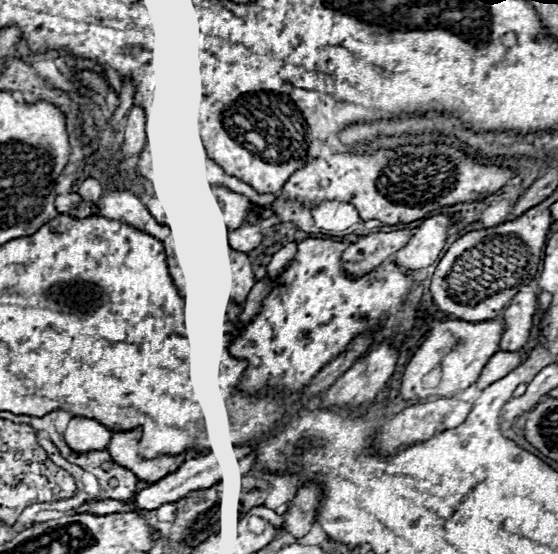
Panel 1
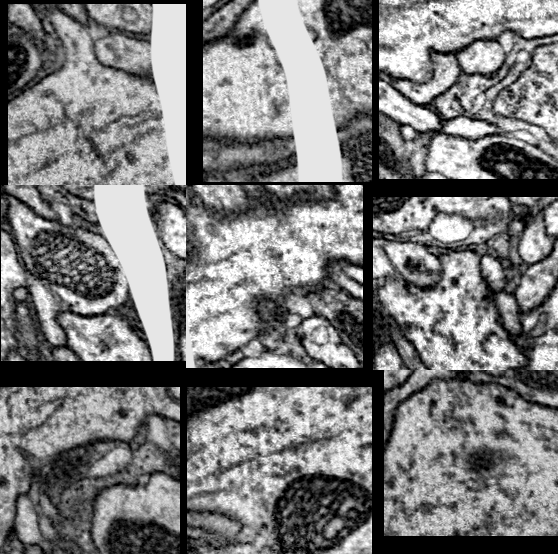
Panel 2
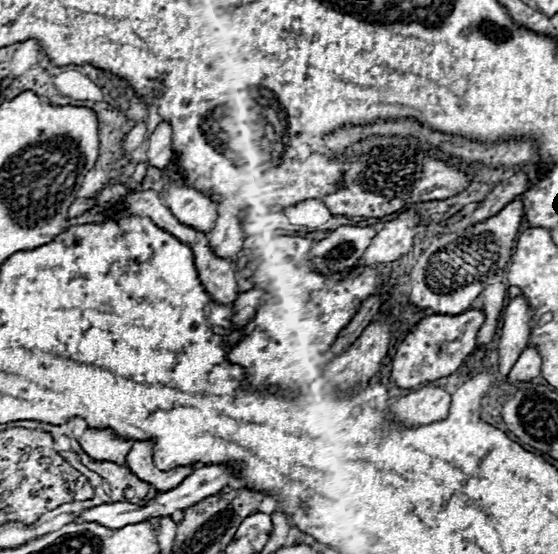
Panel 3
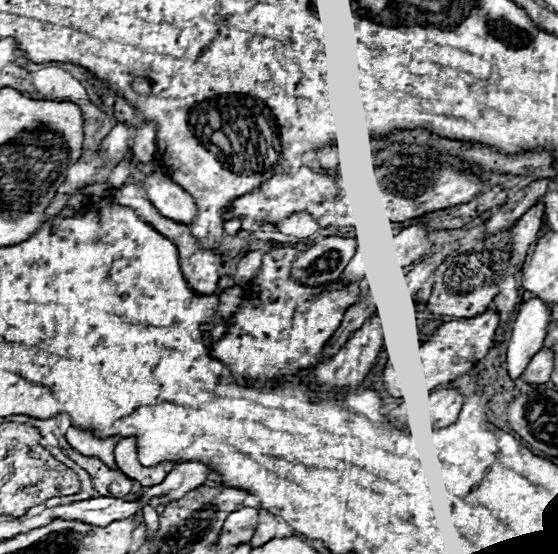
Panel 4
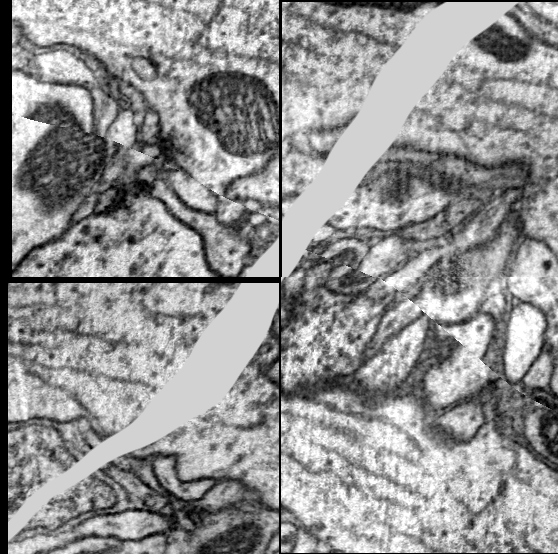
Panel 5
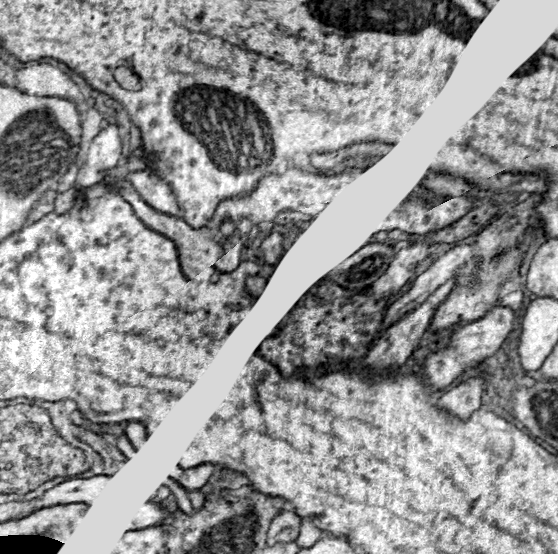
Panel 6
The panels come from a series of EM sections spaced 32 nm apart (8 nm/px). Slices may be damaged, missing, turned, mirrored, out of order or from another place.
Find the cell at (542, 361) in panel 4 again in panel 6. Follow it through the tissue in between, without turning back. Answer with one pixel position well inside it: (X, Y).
(555, 367)

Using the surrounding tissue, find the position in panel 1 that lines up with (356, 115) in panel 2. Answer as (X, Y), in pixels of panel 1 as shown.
(450, 120)

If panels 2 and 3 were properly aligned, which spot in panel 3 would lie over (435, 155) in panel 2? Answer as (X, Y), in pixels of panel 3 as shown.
(150, 540)

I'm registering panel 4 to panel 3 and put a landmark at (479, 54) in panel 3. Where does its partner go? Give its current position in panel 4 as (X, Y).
(496, 58)

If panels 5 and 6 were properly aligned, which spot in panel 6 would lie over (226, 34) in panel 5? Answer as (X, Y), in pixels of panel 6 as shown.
(209, 45)

